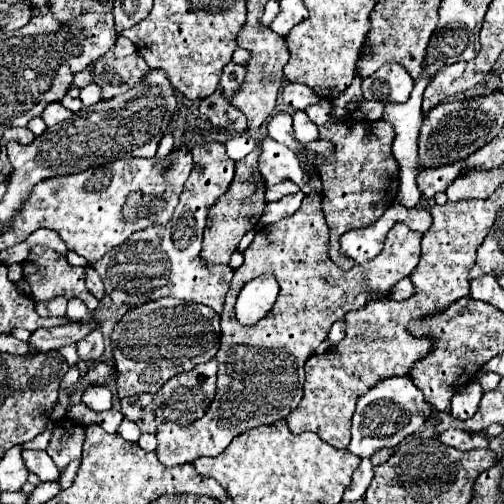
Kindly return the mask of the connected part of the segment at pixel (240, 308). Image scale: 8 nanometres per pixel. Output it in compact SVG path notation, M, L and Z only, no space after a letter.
M272 274L250 280L236 300L236 320L242 326L252 326L272 310L278 296L278 282Z

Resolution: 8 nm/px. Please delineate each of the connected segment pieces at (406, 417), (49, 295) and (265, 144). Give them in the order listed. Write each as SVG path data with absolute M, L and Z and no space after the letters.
M384 378L384 382L378 382L372 386L372 390L360 394L352 420L352 440L346 450L358 458L370 458L380 448L400 444L402 438L424 426L430 416L432 406L424 400L422 392L412 384L410 378Z
M32 246L30 256L22 262L22 268L24 268L24 280L28 280L28 284L32 288L32 300L34 302L46 302L46 300L52 300L56 296L64 296L68 300L70 298L80 298L90 312L98 306L98 300L86 290L84 268L70 266L66 256L54 252L46 246Z
M268 135L262 140L262 154L258 160L258 168L262 172L262 178L266 186L280 184L282 180L290 180L304 188L304 170L300 166L298 156L288 150L286 146L280 146Z

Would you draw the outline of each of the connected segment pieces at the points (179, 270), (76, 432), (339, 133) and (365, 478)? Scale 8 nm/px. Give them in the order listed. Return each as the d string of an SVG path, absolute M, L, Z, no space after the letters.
M202 144L192 148L194 166L180 194L180 202L172 220L166 226L150 226L134 232L124 246L116 246L112 254L104 254L92 268L104 282L106 294L116 306L142 306L148 300L174 296L178 300L210 306L216 314L222 312L234 272L224 264L206 264L200 256L202 230L206 226L208 206L228 190L234 178L234 160L228 158L224 144Z
M72 424L68 428L56 426L46 452L52 456L54 464L60 470L64 470L70 460L80 458L82 442L84 442L84 426L80 426L80 424Z
M320 102L306 108L306 114L314 124L320 126L320 140L328 140L334 146L334 154L324 158L322 154L316 156L318 174L324 186L324 202L322 210L330 228L330 258L340 268L352 268L354 260L340 252L340 236L354 228L364 228L374 224L388 206L396 202L398 194L398 162L392 156L392 142L396 132L392 124L380 120L360 120L346 118L344 122L330 122L334 104Z
M364 460L356 472L354 472L354 478L350 482L350 486L346 488L346 494L344 494L344 500L362 500L366 490L372 480L372 462L370 460Z

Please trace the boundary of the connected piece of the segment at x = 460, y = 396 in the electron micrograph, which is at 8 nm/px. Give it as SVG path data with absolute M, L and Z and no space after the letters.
M478 380L470 382L468 386L464 386L464 390L456 392L454 398L452 398L452 404L450 404L450 412L454 418L458 420L468 420L474 416L474 412L478 410L478 402L482 398L484 390L482 386L478 384Z

